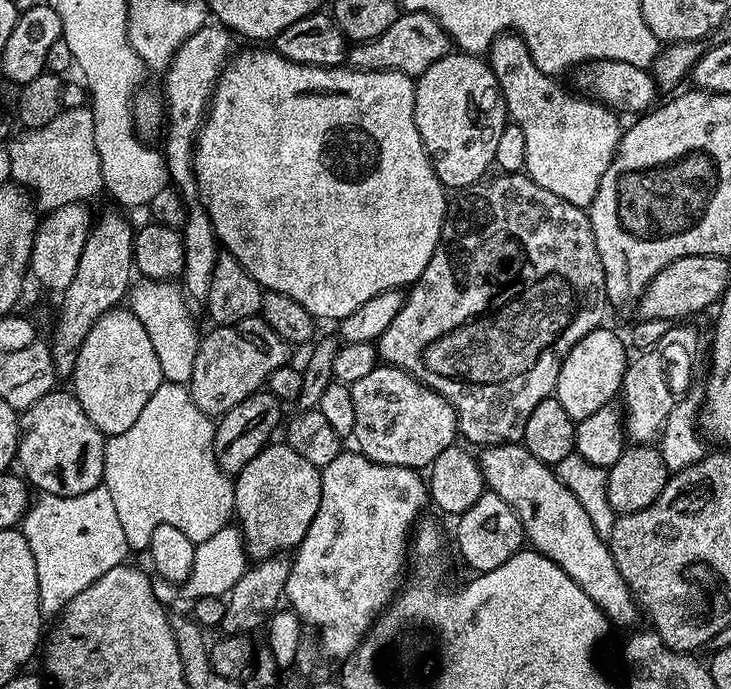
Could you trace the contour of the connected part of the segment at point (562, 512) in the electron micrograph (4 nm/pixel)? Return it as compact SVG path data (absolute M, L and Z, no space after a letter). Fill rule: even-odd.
M523 443L493 444L485 447L481 452L484 453L479 453L478 461L484 475L485 485L491 491L496 492L498 498L504 499L512 507L514 514L518 514L518 518L522 522L525 541L535 551L554 561L563 572L570 574L570 578L574 578L574 582L578 582L580 589L604 611L604 615L613 625L621 624L622 627L631 629L633 627L631 624L636 620L636 612L638 616L636 597L633 596L626 578L622 578L622 574L614 562L609 541L595 532L589 515L586 514L586 510L583 509L575 494L560 481L557 473L549 465L534 458L534 454L530 454L530 450L526 450Z

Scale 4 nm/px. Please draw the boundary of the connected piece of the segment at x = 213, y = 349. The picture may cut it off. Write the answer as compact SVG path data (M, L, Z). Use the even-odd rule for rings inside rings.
M263 318L238 322L235 326L216 326L203 333L196 355L191 357L192 377L186 387L194 406L208 416L225 416L238 402L250 398L267 385L270 374L289 363L290 346Z

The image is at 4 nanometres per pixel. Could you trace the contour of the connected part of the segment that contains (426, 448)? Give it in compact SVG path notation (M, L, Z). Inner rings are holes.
M377 366L351 384L354 398L352 436L368 460L390 466L427 469L438 454L458 440L454 406L442 394L415 380L409 372L391 366Z

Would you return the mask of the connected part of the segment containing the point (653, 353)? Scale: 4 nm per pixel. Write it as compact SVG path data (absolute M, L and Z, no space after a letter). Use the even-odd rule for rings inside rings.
M679 323L677 326L669 326L666 334L658 338L658 342L652 347L643 349L640 357L633 359L627 370L624 372L624 386L622 389L622 408L626 413L626 436L629 441L637 445L651 445L664 431L664 423L668 415L672 413L672 407L677 402L677 397L672 396L672 384L680 394L688 388L692 380L692 367L696 364L696 351L700 348L700 336L692 328L687 328L687 323Z

